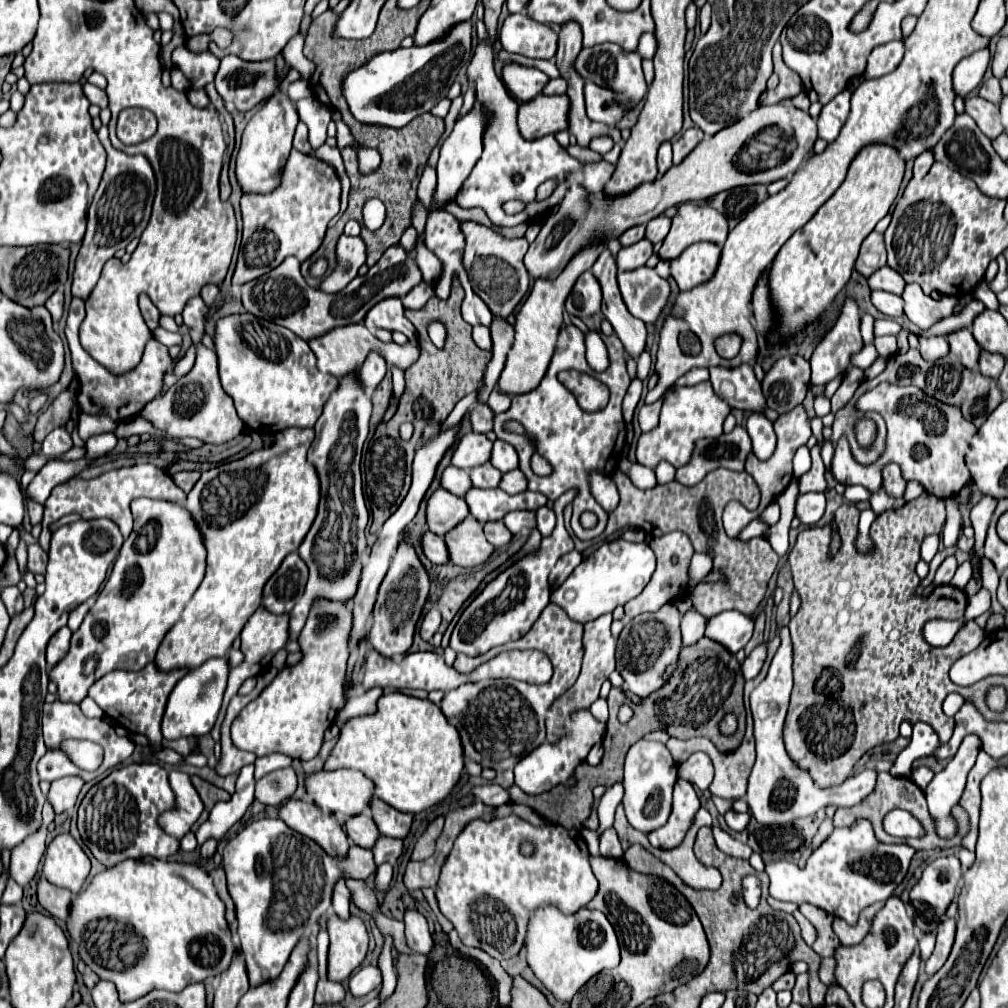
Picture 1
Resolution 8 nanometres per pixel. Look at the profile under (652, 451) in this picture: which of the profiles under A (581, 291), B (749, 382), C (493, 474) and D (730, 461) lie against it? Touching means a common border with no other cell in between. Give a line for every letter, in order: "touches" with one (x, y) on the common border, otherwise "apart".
A: apart
B: touches (713, 388)
C: apart
D: touches (694, 447)

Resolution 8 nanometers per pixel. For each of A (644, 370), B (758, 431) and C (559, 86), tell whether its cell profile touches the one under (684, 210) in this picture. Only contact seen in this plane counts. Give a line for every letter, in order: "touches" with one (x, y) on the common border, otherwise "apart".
A: apart
B: apart
C: apart

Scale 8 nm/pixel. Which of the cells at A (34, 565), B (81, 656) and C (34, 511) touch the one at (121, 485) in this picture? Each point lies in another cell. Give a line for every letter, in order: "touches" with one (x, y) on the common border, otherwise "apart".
A: touches (42, 548)
B: touches (149, 498)
C: touches (42, 514)

